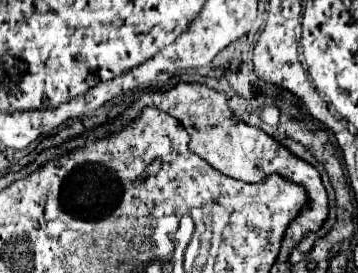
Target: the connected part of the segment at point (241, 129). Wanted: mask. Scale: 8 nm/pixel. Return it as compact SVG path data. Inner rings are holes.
M179 82L175 88L167 92L147 92L137 102L133 102L131 118L141 112L143 106L155 106L179 122L183 122L183 128L191 136L189 150L207 160L215 170L243 182L259 182L265 176L277 172L283 178L289 178L297 184L315 184L315 204L309 204L311 216L329 216L329 196L321 182L321 176L317 168L313 168L309 162L297 158L293 152L289 152L285 146L281 146L275 138L265 134L259 128L247 126L241 118L237 118L227 102L227 96L223 92L217 92L213 88L207 88L199 82Z

